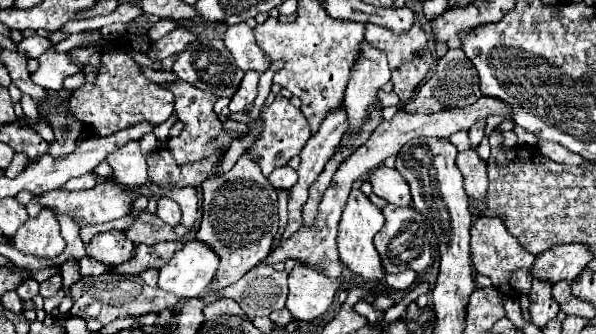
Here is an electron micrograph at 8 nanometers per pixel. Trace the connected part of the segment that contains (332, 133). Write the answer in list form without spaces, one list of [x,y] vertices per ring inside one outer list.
[[[337,108],[337,112],[329,114],[323,120],[317,136],[313,136],[301,150],[301,154],[299,154],[301,164],[297,168],[299,180],[291,188],[289,222],[287,222],[283,240],[289,238],[291,234],[295,234],[297,228],[301,228],[301,204],[305,204],[307,190],[317,180],[323,166],[329,162],[329,156],[333,156],[333,148],[337,148],[337,144],[341,142],[341,132],[345,132],[345,112],[341,112],[341,108]]]

